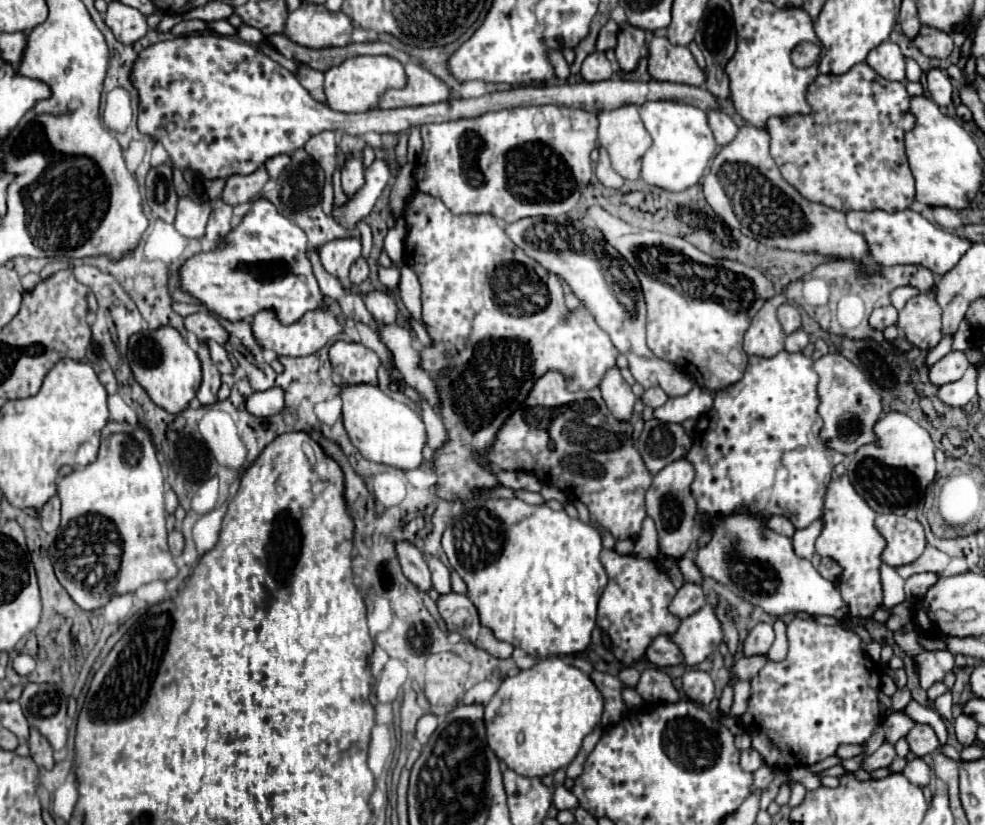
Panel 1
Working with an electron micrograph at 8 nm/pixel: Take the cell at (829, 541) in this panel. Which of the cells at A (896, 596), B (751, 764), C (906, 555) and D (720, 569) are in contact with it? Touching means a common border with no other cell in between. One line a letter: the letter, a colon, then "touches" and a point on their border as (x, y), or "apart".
A: touches (880, 585)
B: apart
C: touches (883, 537)
D: touches (843, 599)

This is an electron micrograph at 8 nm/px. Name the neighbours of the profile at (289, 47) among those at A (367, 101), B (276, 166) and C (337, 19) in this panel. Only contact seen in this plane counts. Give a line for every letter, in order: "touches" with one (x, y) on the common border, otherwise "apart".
A: touches (353, 56)
B: apart
C: touches (312, 48)

